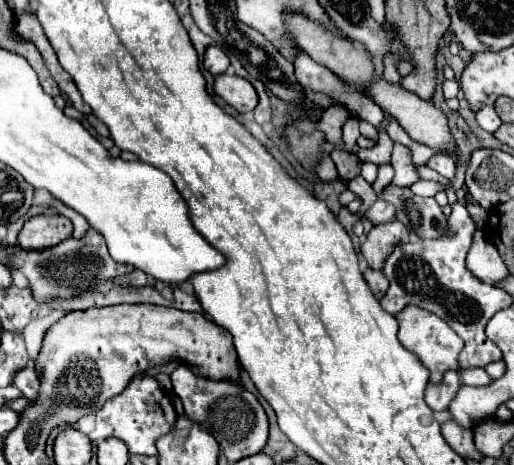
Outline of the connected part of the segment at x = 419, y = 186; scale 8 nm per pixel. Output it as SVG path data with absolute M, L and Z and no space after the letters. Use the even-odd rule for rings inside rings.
M420 179L410 186L410 190L419 196L435 196L438 192L445 190L445 188L438 182Z

